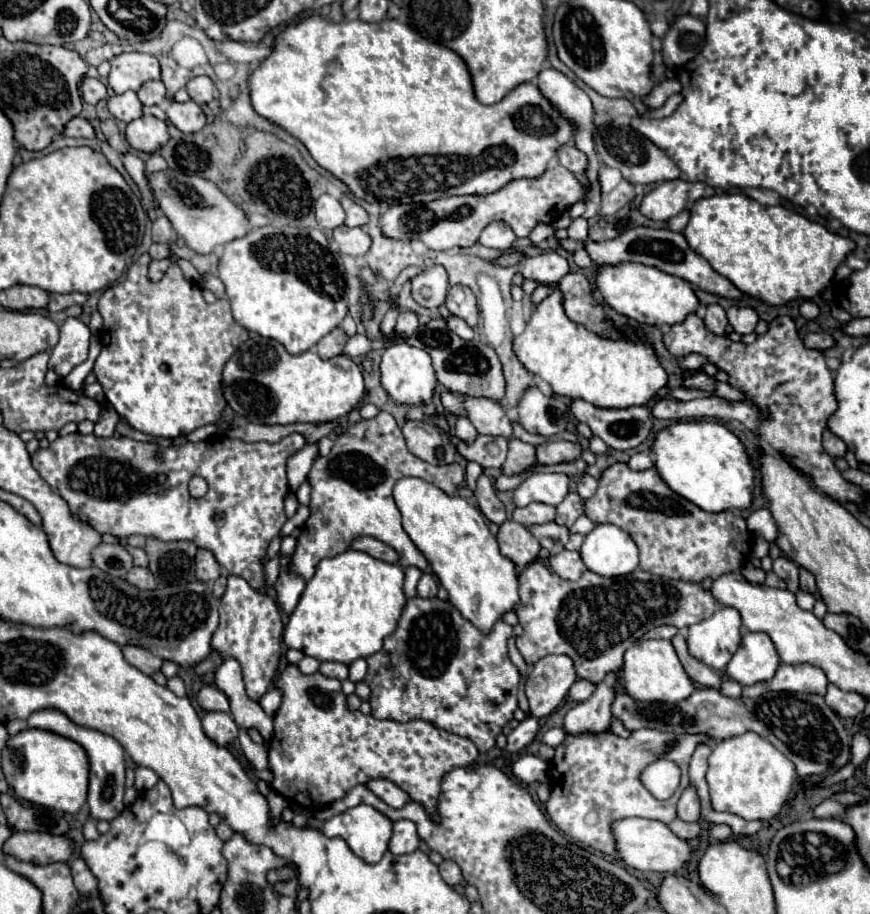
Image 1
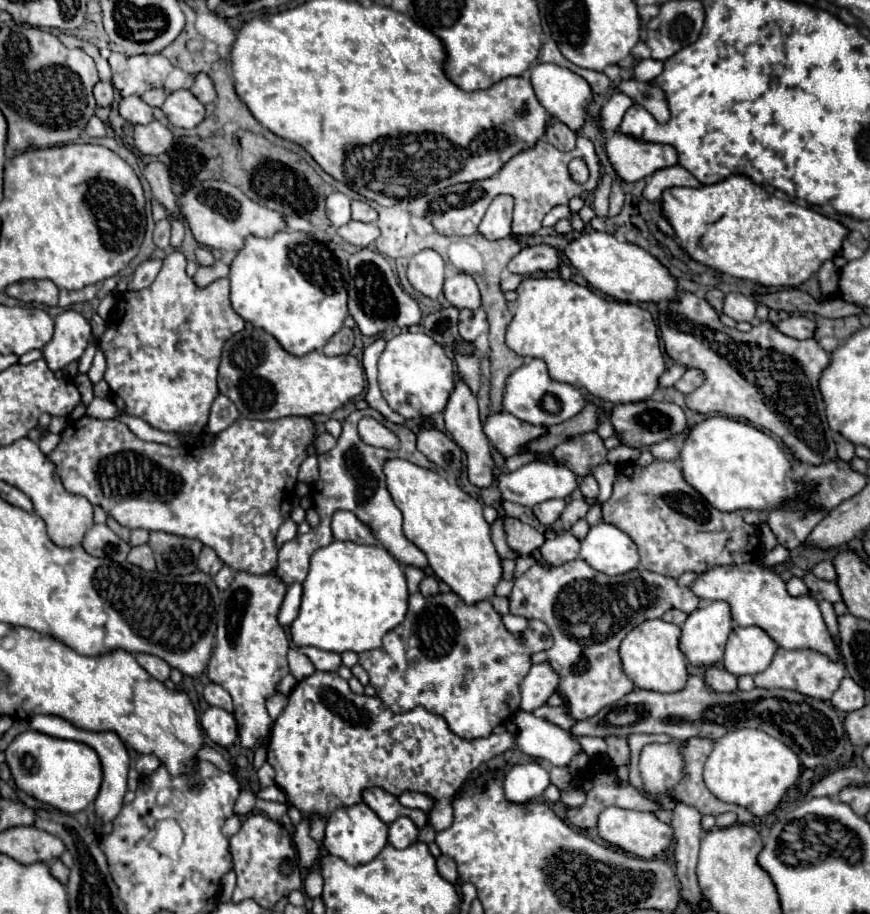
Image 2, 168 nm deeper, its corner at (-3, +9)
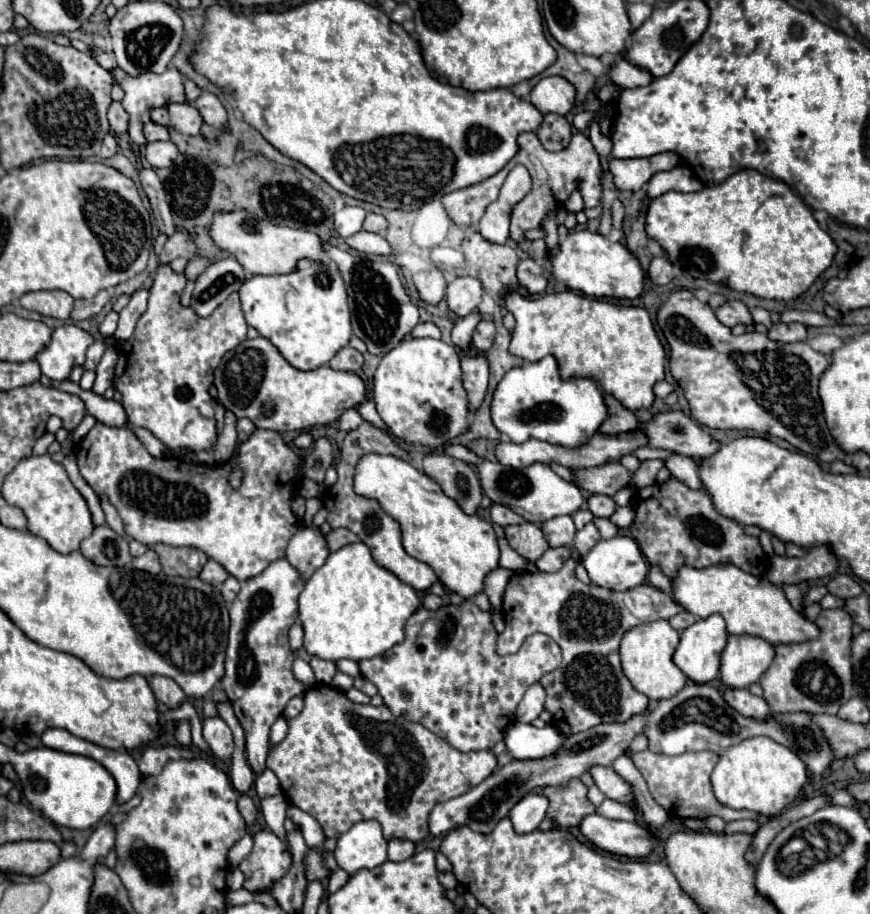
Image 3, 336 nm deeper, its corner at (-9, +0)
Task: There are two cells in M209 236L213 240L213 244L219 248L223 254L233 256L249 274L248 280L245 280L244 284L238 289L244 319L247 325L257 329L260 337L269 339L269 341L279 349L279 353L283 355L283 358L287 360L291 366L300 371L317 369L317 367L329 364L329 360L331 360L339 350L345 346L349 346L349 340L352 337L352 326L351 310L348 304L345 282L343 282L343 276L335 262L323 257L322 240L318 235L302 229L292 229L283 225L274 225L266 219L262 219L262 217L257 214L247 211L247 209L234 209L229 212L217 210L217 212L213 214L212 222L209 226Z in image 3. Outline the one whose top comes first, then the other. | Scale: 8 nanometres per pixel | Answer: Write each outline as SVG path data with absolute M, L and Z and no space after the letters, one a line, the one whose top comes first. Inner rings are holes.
M234 209L229 212L217 210L209 226L209 236L213 244L227 256L233 256L249 275L276 275L293 272L301 258L321 261L322 240L315 233L302 229L292 229L262 219L247 209Z
M301 258L293 272L276 275L249 275L238 289L247 325L269 339L295 369L309 371L322 365L352 337L351 310L345 282L332 260Z

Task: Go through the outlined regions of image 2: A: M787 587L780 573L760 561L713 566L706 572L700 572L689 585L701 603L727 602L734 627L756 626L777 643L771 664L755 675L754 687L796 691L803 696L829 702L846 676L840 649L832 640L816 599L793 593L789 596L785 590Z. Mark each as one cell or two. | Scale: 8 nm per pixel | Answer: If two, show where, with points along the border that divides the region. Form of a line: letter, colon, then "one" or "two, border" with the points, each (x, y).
A: two, border (778, 647), (810, 648), (821, 651), (831, 658), (839, 657)

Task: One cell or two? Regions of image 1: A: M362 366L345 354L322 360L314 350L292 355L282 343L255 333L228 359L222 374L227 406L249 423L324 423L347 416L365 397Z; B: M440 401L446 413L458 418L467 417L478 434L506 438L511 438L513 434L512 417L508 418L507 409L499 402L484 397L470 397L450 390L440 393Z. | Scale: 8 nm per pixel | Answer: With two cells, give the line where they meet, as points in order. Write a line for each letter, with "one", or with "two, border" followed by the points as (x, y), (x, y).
A: one
B: one

